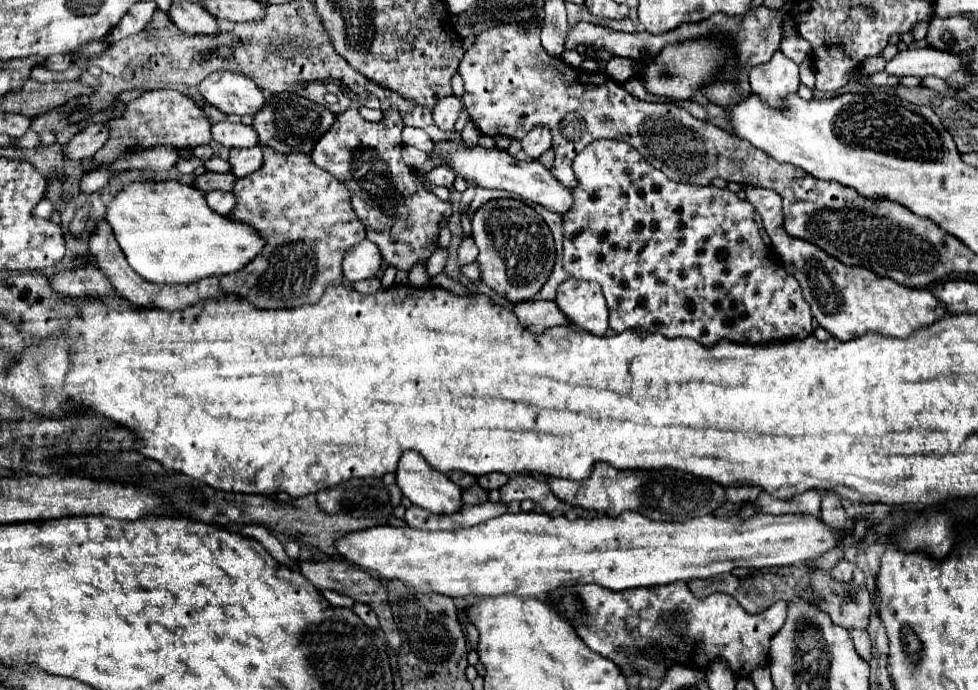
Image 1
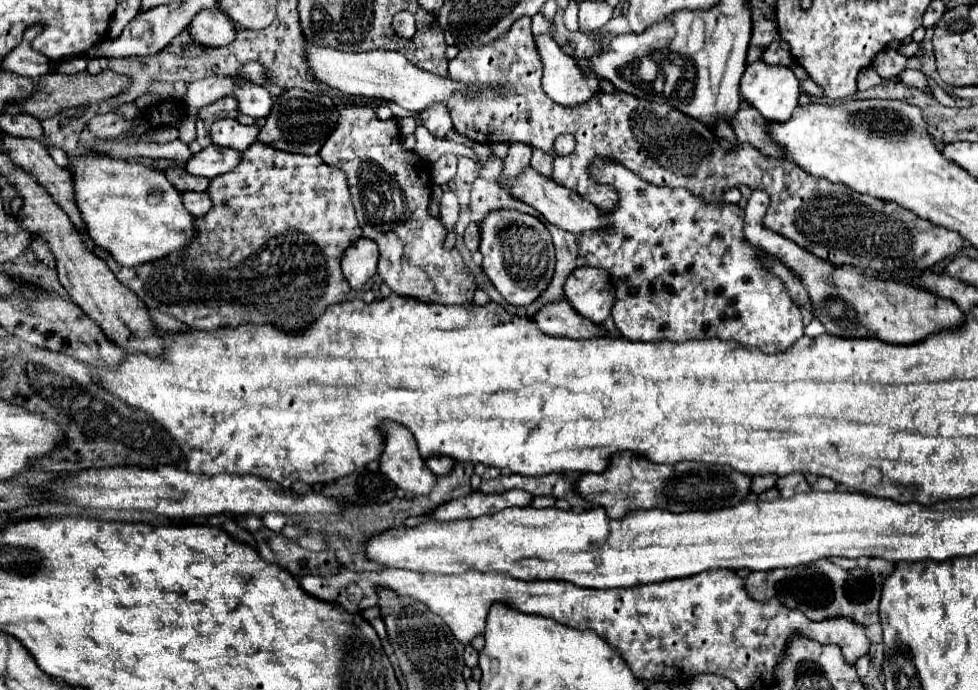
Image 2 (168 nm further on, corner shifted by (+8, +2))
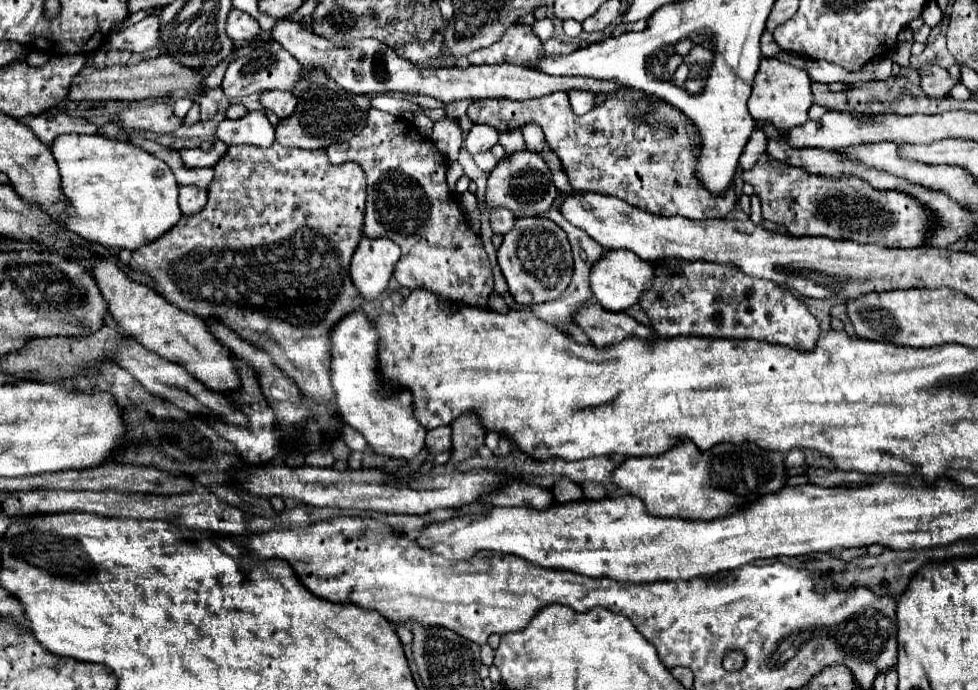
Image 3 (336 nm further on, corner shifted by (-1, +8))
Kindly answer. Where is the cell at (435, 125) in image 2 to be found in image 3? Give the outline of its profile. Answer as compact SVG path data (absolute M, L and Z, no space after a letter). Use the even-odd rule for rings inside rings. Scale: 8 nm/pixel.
M444 117L444 119L436 121L432 141L448 161L456 161L460 147L462 147L462 129L456 123L456 119Z

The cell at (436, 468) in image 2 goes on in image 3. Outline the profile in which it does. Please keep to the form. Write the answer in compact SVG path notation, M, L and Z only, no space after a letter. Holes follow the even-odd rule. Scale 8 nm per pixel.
M444 425L444 427L440 427L440 429L430 429L428 435L426 435L426 447L428 447L430 455L448 451L450 445L452 445L450 435L452 435L450 425Z

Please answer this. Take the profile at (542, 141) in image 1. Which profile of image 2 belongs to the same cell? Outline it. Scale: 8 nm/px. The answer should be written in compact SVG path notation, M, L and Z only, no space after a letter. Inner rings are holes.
M511 143L507 157L505 157L505 167L501 173L501 179L513 179L515 175L519 175L531 161L533 155L533 147L527 143Z

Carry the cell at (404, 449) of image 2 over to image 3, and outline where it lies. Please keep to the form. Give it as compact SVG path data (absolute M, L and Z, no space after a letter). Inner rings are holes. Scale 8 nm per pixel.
M350 313L330 331L330 379L338 395L338 411L350 427L360 431L376 453L390 459L414 459L420 455L426 429L414 417L414 399L408 389L386 383L380 375L380 337L364 313Z

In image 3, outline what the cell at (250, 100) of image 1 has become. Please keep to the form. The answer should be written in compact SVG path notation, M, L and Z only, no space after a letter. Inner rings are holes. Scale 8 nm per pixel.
M266 91L262 93L262 105L274 111L280 119L286 119L294 113L296 97L290 91Z

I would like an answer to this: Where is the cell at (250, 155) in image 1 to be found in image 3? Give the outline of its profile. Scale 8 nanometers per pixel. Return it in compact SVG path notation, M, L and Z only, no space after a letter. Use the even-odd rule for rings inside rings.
M214 141L214 145L210 149L182 149L180 157L182 163L190 169L196 167L214 167L218 163L218 159L222 157L222 153L226 153L226 145L222 145L222 141Z

